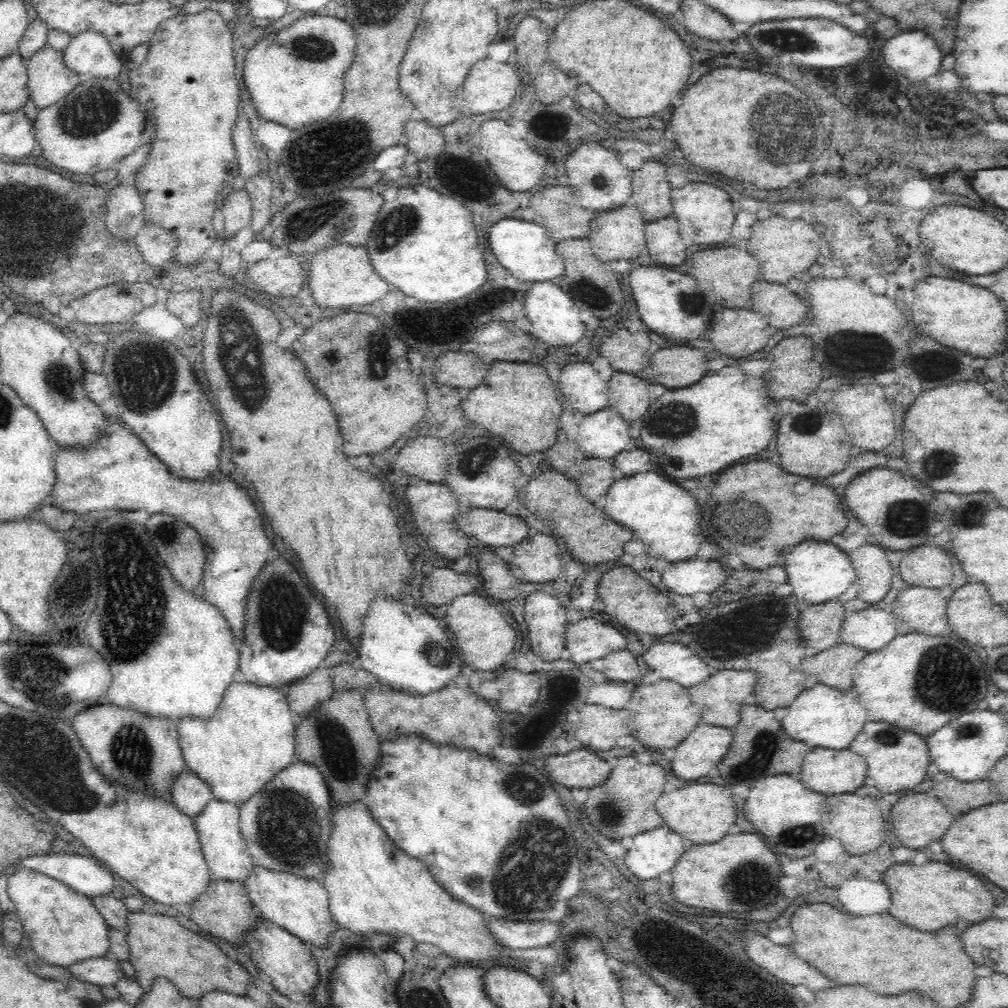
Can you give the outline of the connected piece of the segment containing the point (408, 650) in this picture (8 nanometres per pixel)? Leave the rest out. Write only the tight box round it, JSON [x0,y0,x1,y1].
[356,597,463,696]

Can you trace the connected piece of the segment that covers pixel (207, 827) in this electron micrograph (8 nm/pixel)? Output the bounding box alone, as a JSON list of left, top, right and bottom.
[194,798,254,885]

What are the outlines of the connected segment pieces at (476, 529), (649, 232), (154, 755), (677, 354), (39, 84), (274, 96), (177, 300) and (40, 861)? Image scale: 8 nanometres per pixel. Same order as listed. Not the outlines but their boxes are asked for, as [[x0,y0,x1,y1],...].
[[458,507,529,549],[644,215,686,266],[72,702,186,799],[651,344,708,388],[23,45,83,110],[243,16,355,130],[167,289,202,327],[14,853,115,898]]

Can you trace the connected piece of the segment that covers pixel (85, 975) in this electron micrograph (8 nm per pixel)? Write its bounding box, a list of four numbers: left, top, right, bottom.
[67,957,125,987]

